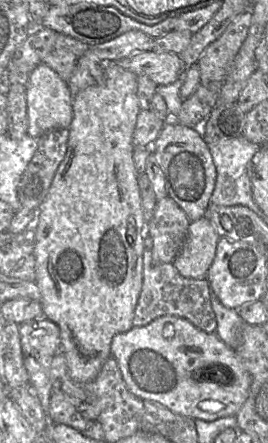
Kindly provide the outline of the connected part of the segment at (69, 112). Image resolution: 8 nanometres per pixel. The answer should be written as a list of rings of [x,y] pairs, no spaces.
[[[39,64],[27,77],[26,101],[28,113],[28,135],[39,138],[41,135],[56,129],[69,129],[73,120],[73,96],[65,82],[47,64]]]

